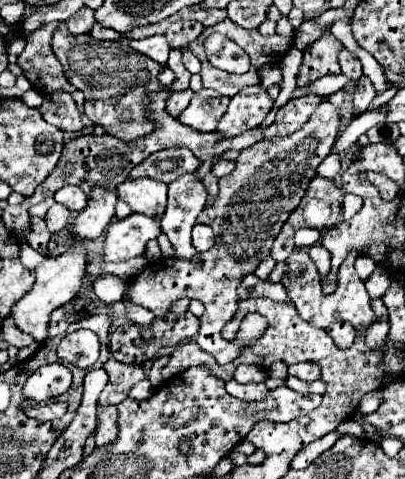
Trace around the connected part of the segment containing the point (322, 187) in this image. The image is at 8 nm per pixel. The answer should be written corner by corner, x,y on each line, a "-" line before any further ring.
314,177
310,181
310,187
306,191
306,199
322,199
322,201
328,201
334,211
332,215
340,215
338,213
338,205
340,205
340,199
342,199
342,193
340,193
340,187
330,181
330,179
324,179
324,177

